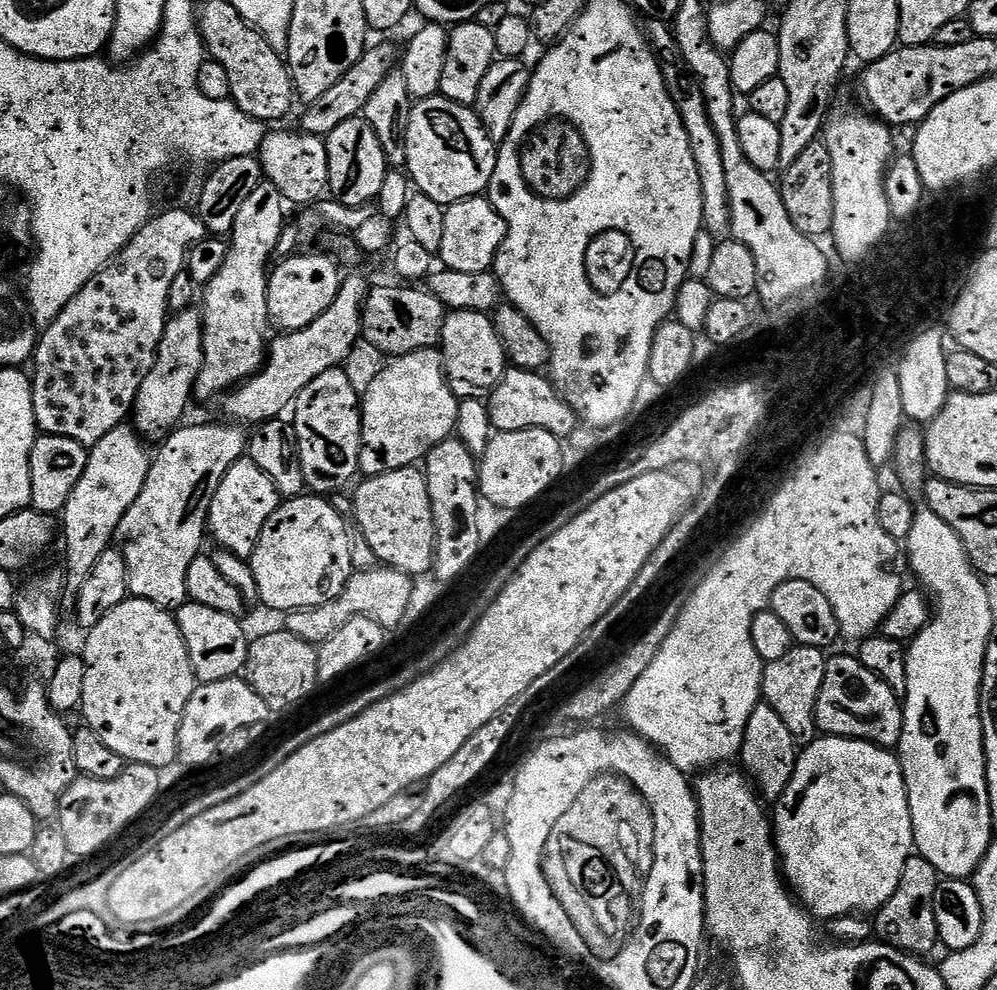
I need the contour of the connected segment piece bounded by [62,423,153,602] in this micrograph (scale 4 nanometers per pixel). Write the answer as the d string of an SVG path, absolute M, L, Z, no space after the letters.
M127 423L110 430L106 438L91 445L86 470L82 478L78 478L78 486L74 486L74 494L70 494L62 513L65 568L63 571L66 573L66 579L63 581L65 601L75 601L82 582L90 578L90 570L94 570L98 558L102 558L104 551L113 547L118 522L126 518L126 510L130 510L138 494L142 494L142 486L146 486L146 478L153 461L150 452L148 456L147 446L149 447L135 427Z

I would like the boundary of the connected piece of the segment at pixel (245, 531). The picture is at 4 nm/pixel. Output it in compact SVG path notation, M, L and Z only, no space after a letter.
M241 458L230 466L230 470L226 470L218 490L214 490L214 498L208 507L207 531L221 549L251 558L258 546L258 538L262 538L262 526L266 526L270 514L274 514L281 503L276 483L251 458Z

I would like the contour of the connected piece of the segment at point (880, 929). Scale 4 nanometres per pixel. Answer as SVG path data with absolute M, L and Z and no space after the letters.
M919 854L912 855L902 870L898 890L880 907L874 916L874 932L883 943L921 958L927 957L934 944L940 940L938 922L934 918L934 894L938 894L941 882L940 871Z

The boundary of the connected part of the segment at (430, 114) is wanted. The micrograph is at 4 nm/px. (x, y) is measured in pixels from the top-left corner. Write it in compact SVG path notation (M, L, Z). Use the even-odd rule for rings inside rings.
M442 95L431 96L413 103L408 113L406 130L406 172L416 192L434 198L434 202L445 206L465 200L471 196L487 193L488 183L496 169L497 145L486 134L480 119L469 105L450 102Z

